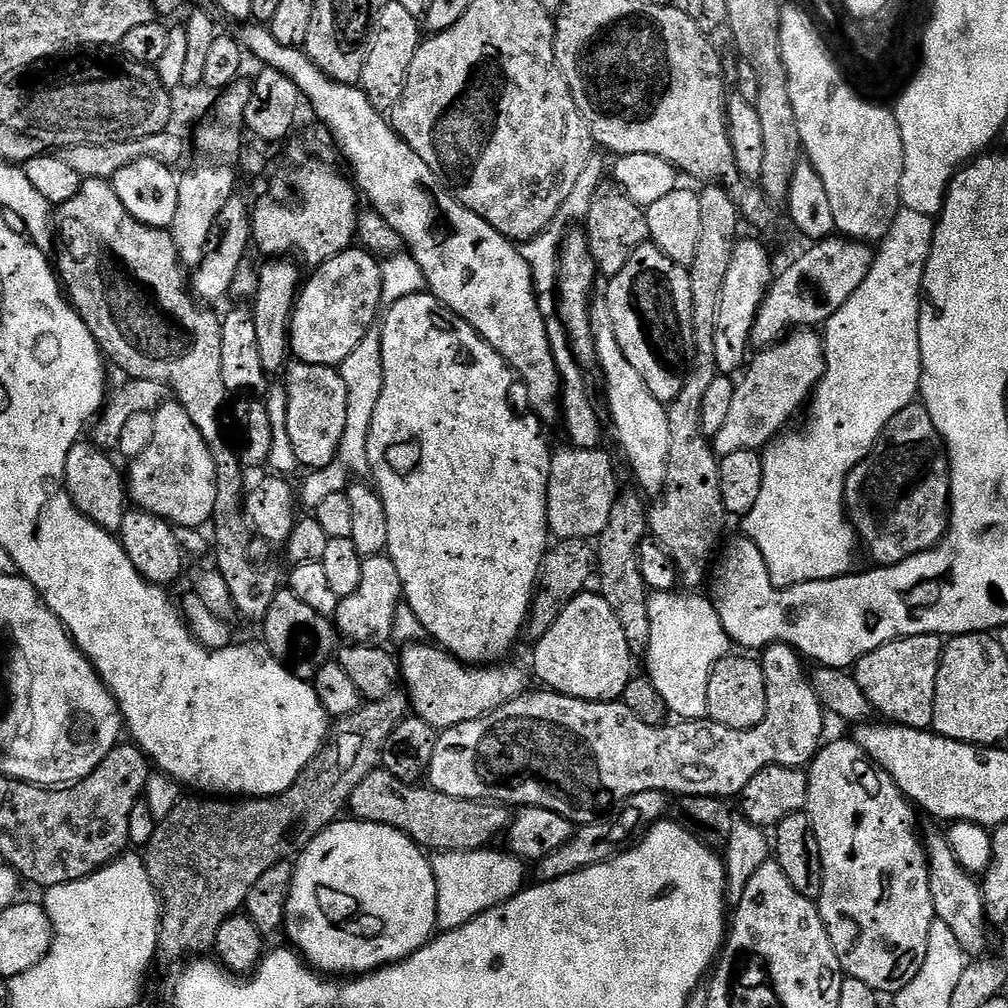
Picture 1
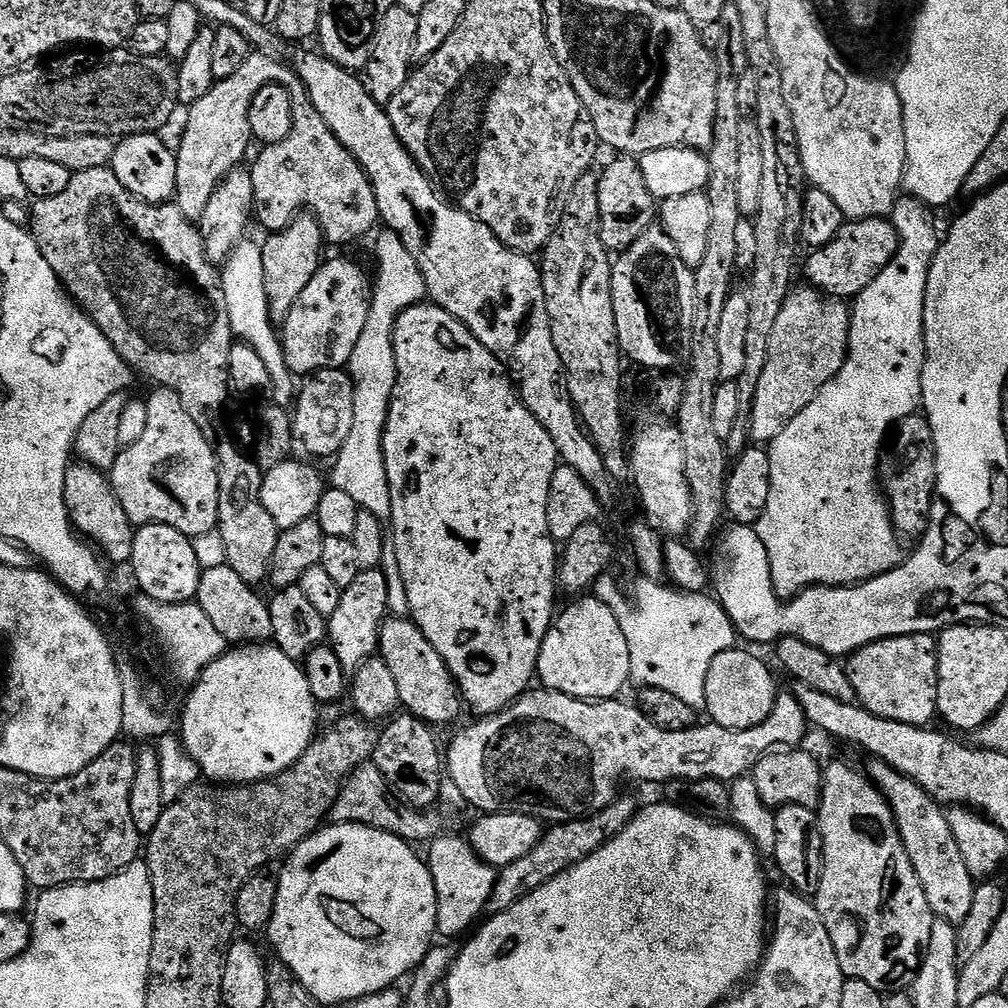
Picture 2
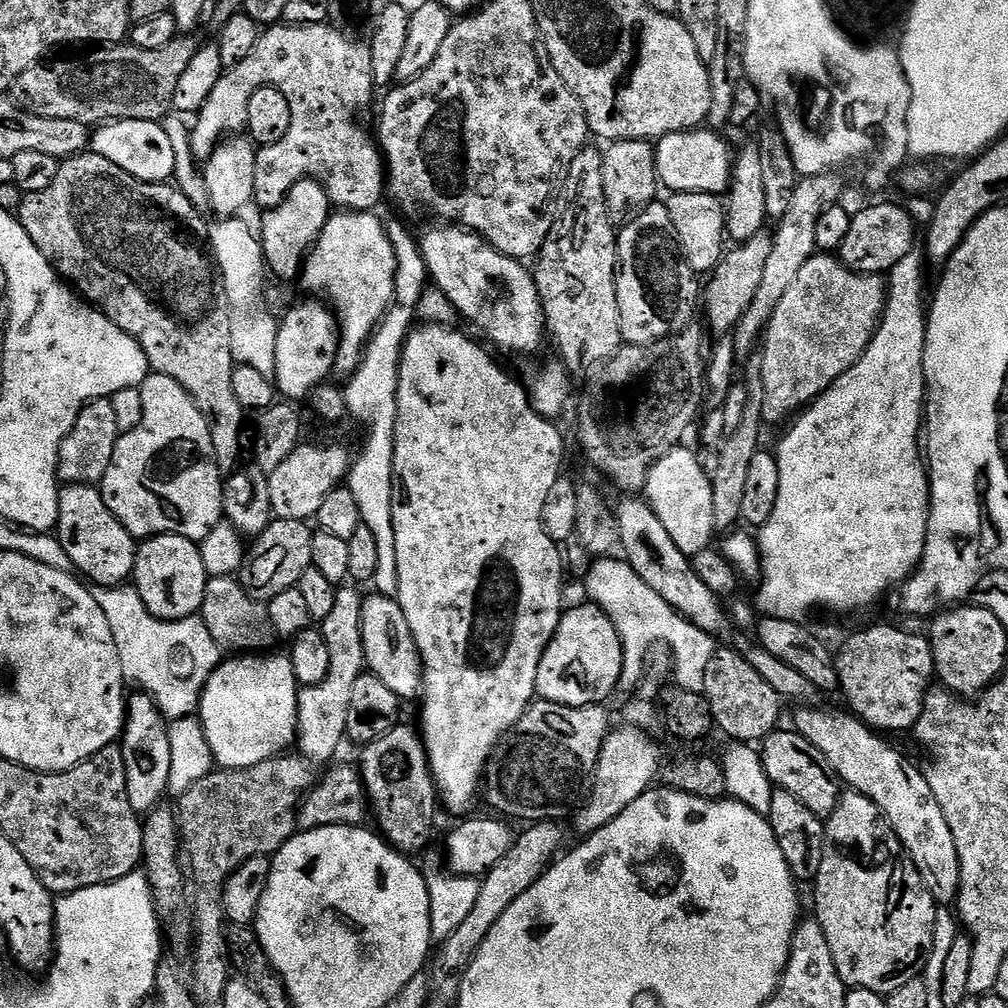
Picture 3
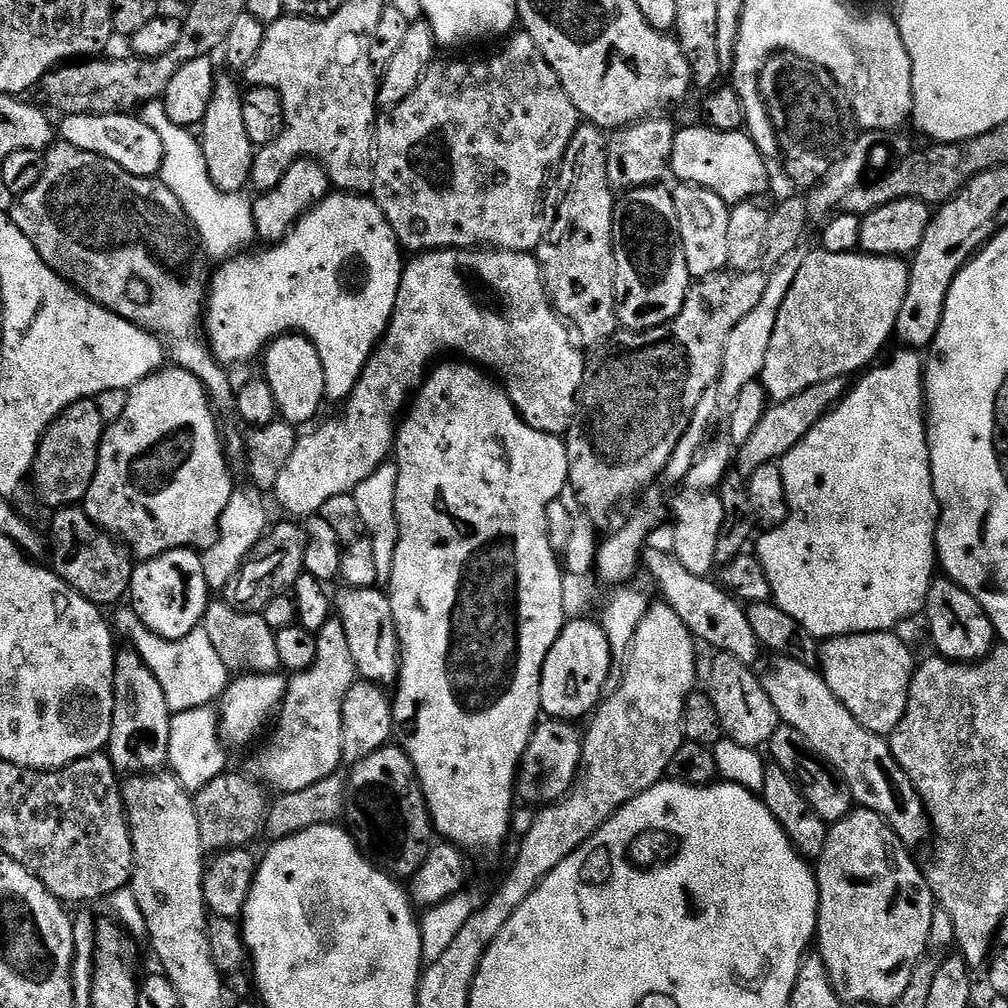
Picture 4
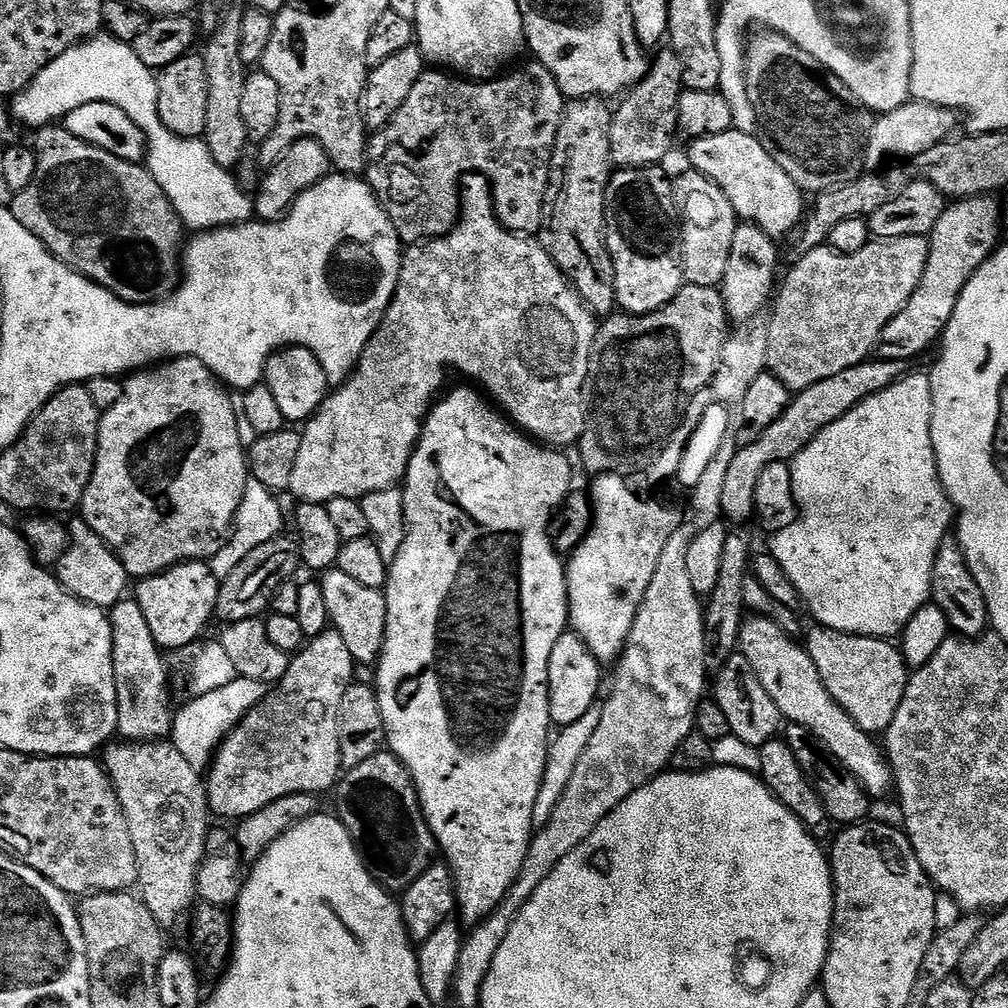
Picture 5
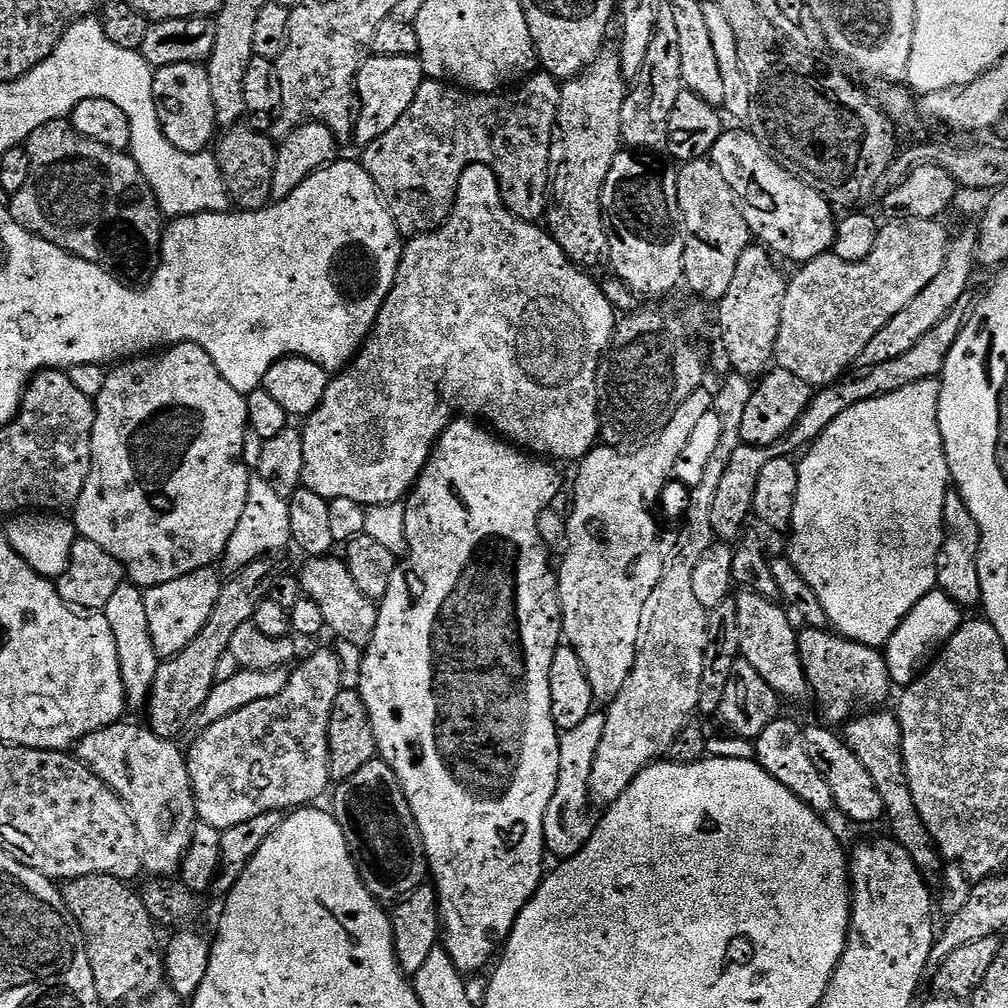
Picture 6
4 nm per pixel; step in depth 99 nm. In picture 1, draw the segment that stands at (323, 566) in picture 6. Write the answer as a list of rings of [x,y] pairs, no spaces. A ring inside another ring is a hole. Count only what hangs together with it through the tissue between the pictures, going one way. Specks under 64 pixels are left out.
[[[432,642],[410,644],[401,652],[404,653],[399,653],[398,656],[400,678],[403,687],[406,689],[411,711],[419,719],[425,720],[431,728],[437,730],[453,728],[462,722],[482,718],[487,712],[493,712],[496,708],[509,704],[514,698],[524,695],[526,691],[524,672],[520,668],[500,668],[504,666],[468,667],[461,664],[455,656],[449,656],[443,648]]]

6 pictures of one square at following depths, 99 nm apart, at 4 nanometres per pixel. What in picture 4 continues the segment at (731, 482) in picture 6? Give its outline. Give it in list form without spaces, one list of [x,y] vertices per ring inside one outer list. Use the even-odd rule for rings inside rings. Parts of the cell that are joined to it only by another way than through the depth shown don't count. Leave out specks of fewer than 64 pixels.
[[[830,378],[830,382],[818,382],[818,386],[810,386],[810,390],[802,390],[802,394],[794,398],[773,403],[764,412],[762,422],[754,426],[754,434],[750,434],[750,438],[739,445],[734,461],[735,471],[745,478],[750,477],[758,466],[779,461],[790,450],[794,450],[794,446],[798,446],[798,442],[802,442],[802,438],[814,430],[816,423],[844,399],[849,387],[849,381],[845,378]]]

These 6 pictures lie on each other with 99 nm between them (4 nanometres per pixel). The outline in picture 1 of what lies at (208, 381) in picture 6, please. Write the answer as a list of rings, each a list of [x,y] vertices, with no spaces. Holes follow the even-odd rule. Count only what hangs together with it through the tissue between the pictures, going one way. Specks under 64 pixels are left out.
[[[165,402],[154,413],[154,438],[150,438],[150,446],[131,461],[132,469],[126,472],[126,491],[131,503],[139,511],[160,516],[171,525],[180,525],[195,529],[203,529],[211,521],[216,501],[216,475],[214,474],[214,458],[194,422],[190,422],[190,414],[178,402]]]

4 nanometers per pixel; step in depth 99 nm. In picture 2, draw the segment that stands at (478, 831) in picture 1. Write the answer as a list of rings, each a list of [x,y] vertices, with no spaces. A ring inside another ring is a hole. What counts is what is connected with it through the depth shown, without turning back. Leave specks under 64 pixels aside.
[[[374,763],[363,764],[344,779],[336,801],[332,806],[330,820],[333,824],[361,824],[374,830],[394,834],[409,842],[431,842],[445,831],[444,816],[437,810],[421,810],[404,803],[386,782],[382,770]]]

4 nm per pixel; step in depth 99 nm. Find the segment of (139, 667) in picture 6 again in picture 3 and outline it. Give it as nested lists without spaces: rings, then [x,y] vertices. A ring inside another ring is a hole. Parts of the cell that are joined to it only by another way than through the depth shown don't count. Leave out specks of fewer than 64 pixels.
[[[136,690],[126,700],[124,714],[124,730],[118,741],[122,750],[122,758],[126,758],[126,794],[130,794],[130,806],[134,806],[137,814],[147,814],[165,803],[164,798],[169,795],[170,782],[170,734],[169,721],[160,712],[159,706],[147,692]]]

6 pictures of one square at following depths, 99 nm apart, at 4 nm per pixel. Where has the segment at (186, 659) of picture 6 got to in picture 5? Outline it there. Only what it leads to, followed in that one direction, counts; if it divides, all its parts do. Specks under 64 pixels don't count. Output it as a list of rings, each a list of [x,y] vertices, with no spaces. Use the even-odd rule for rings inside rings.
[[[278,535],[258,546],[256,550],[251,550],[250,554],[234,567],[230,576],[220,581],[220,593],[214,616],[217,621],[221,620],[221,625],[227,626],[234,622],[263,617],[269,611],[278,586],[293,579],[297,575],[296,571],[301,571],[300,545],[291,535],[289,536]]]

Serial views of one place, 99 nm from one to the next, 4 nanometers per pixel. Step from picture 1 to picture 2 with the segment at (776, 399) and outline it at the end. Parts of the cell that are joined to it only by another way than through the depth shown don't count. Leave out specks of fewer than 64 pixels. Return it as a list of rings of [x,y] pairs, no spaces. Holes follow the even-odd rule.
[[[793,287],[782,311],[774,318],[766,370],[758,378],[750,417],[750,436],[757,445],[771,444],[801,410],[842,370],[848,357],[848,339],[852,325],[849,305],[840,298],[829,298],[818,288]]]

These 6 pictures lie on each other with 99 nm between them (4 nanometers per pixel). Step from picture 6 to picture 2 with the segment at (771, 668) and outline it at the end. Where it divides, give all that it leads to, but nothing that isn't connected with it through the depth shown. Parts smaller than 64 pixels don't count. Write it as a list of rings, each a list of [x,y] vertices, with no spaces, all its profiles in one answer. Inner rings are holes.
[[[873,759],[868,764],[866,772],[869,779],[892,807],[910,866],[914,866],[914,874],[918,874],[922,890],[926,890],[926,902],[930,902],[933,917],[959,926],[970,914],[977,881],[966,866],[966,858],[962,858],[962,850],[958,850],[958,838],[954,838],[954,830],[950,830],[947,811],[934,797],[926,794],[926,790],[898,774],[890,765]]]

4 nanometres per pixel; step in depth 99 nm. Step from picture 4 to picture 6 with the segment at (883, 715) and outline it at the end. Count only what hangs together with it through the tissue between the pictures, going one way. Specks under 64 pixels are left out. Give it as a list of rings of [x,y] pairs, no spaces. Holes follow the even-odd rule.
[[[807,626],[799,629],[796,637],[802,670],[808,679],[811,695],[816,695],[816,704],[820,707],[823,723],[828,726],[843,725],[857,715],[856,704],[868,704],[864,706],[880,706],[884,699],[894,691],[894,685],[890,678],[888,663],[883,651],[879,648],[871,648],[865,644],[859,644],[853,640],[845,640],[843,636],[832,630],[823,628],[810,628]]]

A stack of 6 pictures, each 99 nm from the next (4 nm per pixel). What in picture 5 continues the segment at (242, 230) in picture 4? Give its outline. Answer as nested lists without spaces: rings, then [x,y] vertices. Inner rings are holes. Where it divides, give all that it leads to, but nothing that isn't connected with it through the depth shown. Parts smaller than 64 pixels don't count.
[[[97,34],[68,48],[66,54],[54,58],[29,82],[23,92],[10,100],[10,111],[17,121],[29,124],[32,130],[63,121],[70,110],[86,106],[86,102],[110,102],[118,110],[130,114],[130,122],[138,126],[146,145],[146,167],[154,182],[162,186],[166,198],[193,233],[213,228],[229,228],[232,224],[246,224],[254,216],[254,200],[229,169],[214,162],[203,139],[187,140],[166,130],[158,114],[157,73],[138,58],[132,44],[124,44],[107,34]]]

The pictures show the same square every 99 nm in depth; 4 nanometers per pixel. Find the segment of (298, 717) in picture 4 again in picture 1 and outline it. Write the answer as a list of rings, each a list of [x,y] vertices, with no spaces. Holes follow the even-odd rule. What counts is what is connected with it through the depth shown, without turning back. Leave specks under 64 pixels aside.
[[[365,556],[362,582],[358,582],[358,590],[343,597],[336,611],[334,627],[337,633],[353,644],[387,645],[394,630],[394,610],[398,610],[403,595],[404,583],[402,578],[398,578],[398,566],[394,566],[391,556]]]

